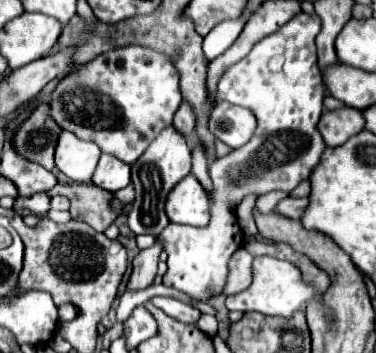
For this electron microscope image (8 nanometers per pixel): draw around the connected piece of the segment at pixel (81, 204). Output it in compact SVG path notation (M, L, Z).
M56 185L46 191L48 197L64 195L70 199L70 213L76 221L88 223L96 231L106 231L106 227L118 217L118 213L110 211L112 193L96 187L96 185Z

